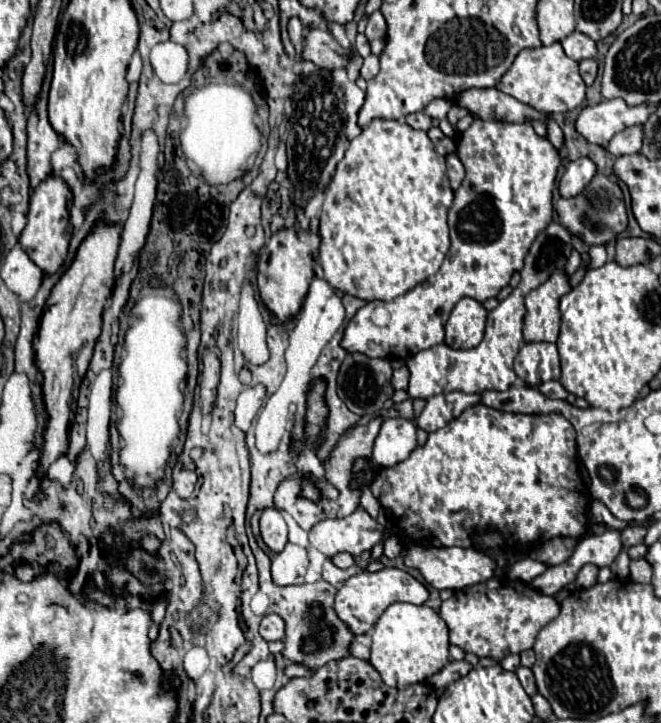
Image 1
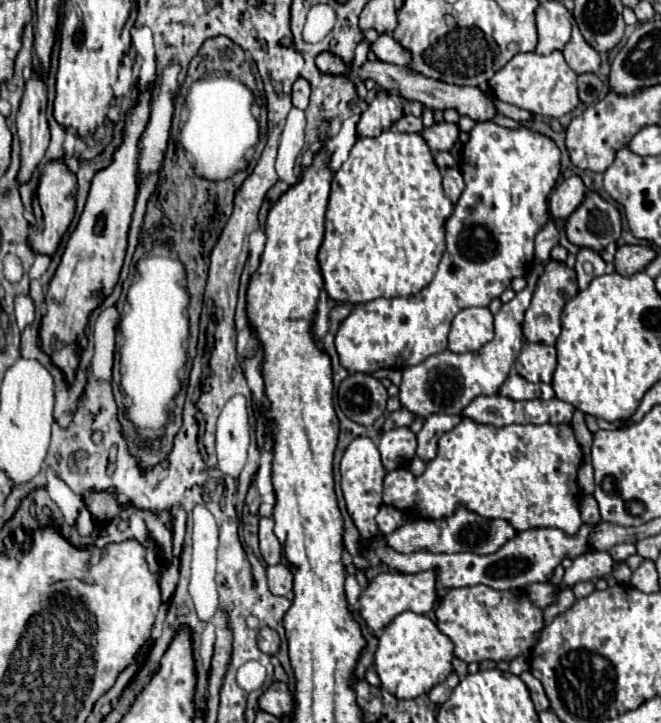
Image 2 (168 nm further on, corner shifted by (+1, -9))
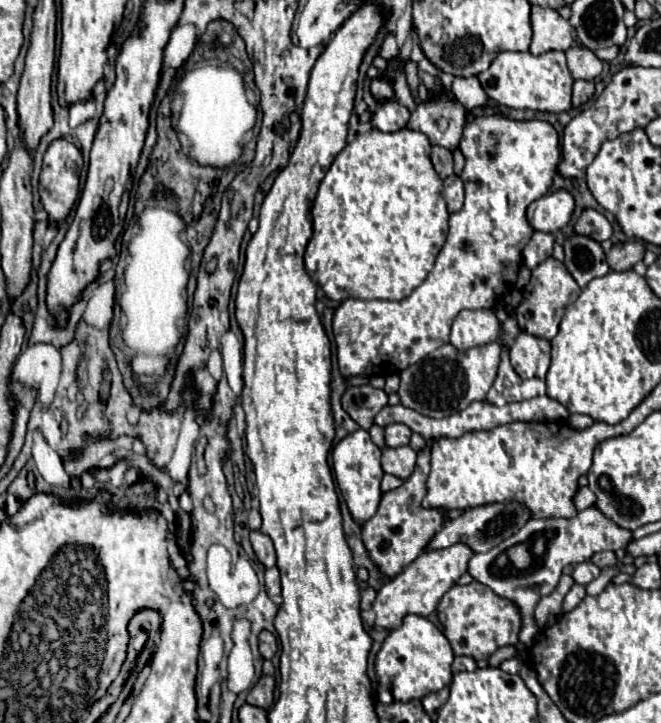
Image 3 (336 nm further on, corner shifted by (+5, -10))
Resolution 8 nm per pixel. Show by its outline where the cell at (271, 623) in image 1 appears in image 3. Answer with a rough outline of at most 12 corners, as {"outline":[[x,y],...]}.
{"outline":[[268,630],[258,636],[260,654],[272,658],[278,650],[276,636]]}

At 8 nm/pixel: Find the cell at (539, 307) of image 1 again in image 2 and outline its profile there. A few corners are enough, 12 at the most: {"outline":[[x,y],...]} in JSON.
{"outline":[[550,259],[534,287],[522,331],[554,345],[574,299],[574,269]]}

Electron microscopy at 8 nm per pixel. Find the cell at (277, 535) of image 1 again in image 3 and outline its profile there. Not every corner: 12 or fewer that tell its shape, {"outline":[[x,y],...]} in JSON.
{"outline":[[250,532],[258,560],[266,568],[276,564],[276,550],[270,536]]}

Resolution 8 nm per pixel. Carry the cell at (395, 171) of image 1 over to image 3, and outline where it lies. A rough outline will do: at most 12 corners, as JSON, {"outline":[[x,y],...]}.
{"outline":[[358,134],[312,206],[330,300],[402,300],[448,232],[430,140]]}

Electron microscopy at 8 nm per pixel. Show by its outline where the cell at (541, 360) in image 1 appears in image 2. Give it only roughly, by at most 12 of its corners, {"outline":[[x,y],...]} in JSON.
{"outline":[[524,341],[514,369],[530,383],[550,383],[556,349]]}

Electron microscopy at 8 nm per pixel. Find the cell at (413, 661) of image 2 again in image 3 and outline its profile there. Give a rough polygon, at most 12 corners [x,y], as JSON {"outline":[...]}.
{"outline":[[408,614],[376,656],[380,686],[408,702],[452,682],[454,652]]}

